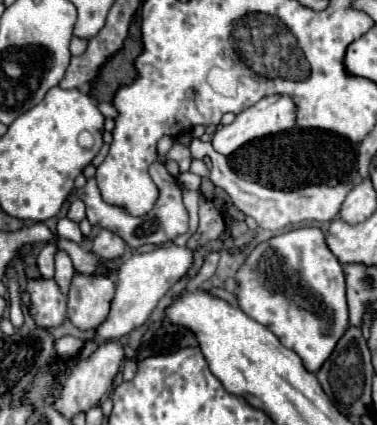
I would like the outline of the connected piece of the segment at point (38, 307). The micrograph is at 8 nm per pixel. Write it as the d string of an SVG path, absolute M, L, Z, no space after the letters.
M27 280L25 292L29 294L29 314L41 328L55 328L65 320L67 296L61 294L55 280Z

